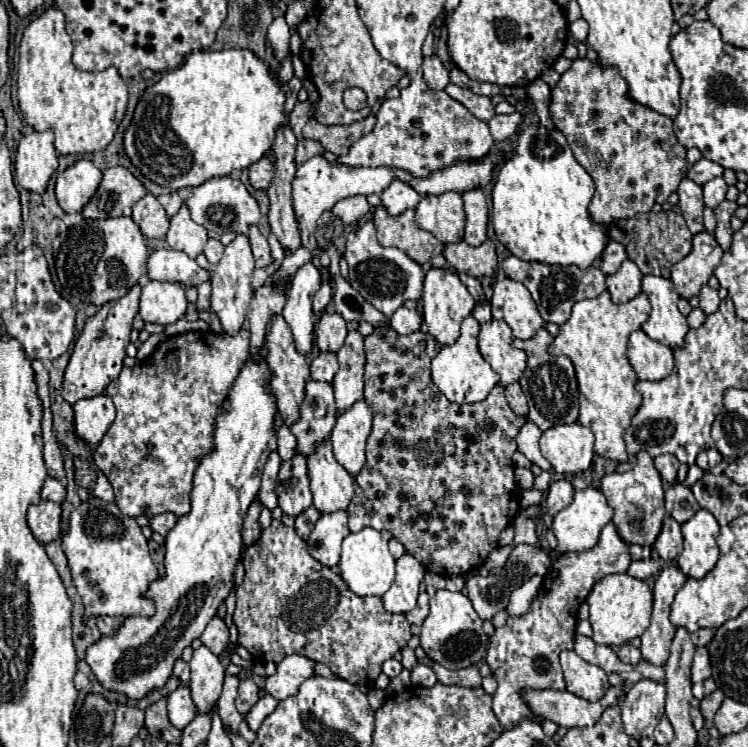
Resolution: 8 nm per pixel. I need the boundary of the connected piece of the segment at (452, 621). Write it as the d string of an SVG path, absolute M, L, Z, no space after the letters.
M438 590L436 596L430 598L430 614L422 624L420 646L424 648L430 660L442 664L444 668L460 670L478 664L482 658L486 658L488 636L482 630L482 620L472 608L472 602L464 594Z

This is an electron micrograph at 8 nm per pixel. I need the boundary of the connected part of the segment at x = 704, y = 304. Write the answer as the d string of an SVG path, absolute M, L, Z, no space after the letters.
M708 284L704 285L704 288L700 290L698 294L699 308L704 314L709 315L718 310L721 299L718 295L718 290L710 288Z

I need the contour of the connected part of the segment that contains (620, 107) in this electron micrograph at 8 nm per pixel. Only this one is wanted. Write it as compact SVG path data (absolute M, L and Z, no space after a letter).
M576 58L552 88L548 108L552 124L566 136L578 164L596 184L588 212L592 222L600 222L606 230L616 218L634 218L640 212L650 212L656 204L656 192L660 198L660 186L668 198L690 168L686 148L674 136L672 120L634 102L616 66Z

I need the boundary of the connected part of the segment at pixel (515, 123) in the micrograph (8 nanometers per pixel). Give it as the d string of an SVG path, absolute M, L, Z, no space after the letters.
M512 112L512 114L504 114L504 116L494 116L488 122L488 128L490 128L492 138L496 142L502 142L502 140L510 138L520 124L522 124L522 114L520 112Z

